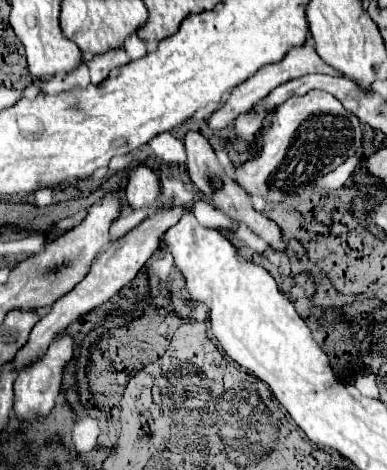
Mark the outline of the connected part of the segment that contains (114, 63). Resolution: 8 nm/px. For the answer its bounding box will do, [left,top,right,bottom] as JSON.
[89,47,129,83]

